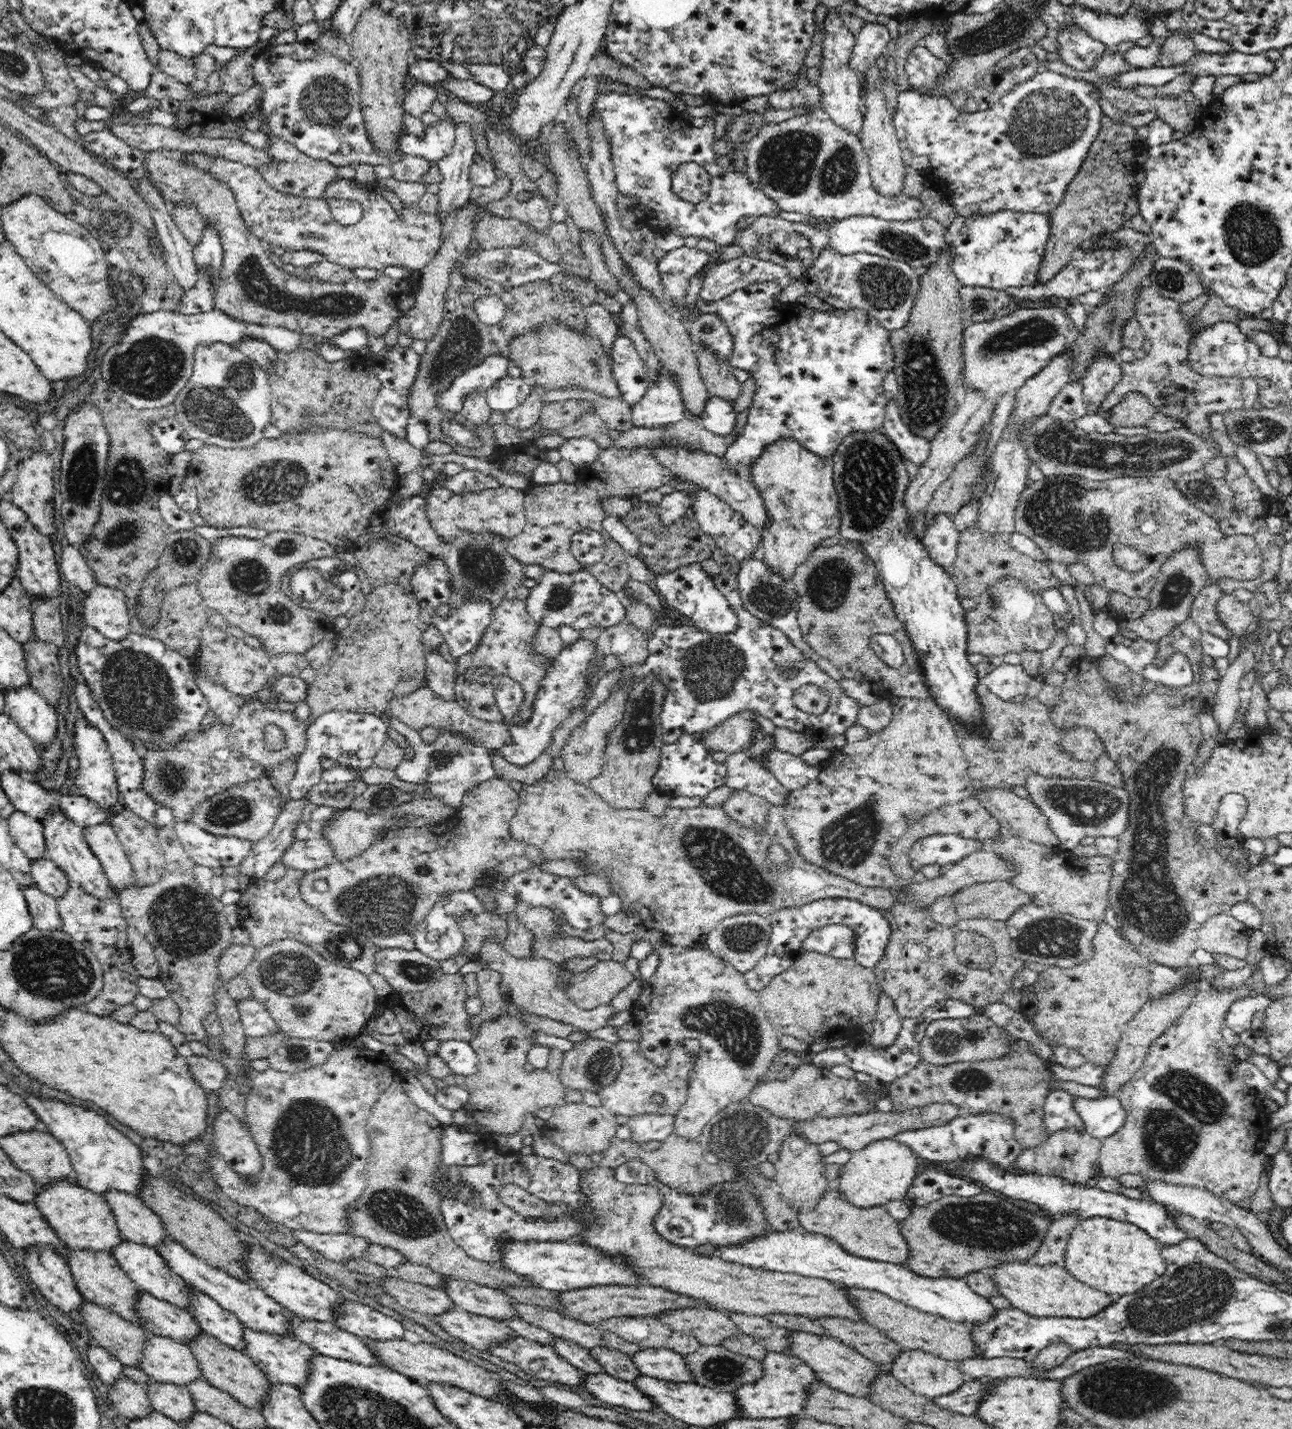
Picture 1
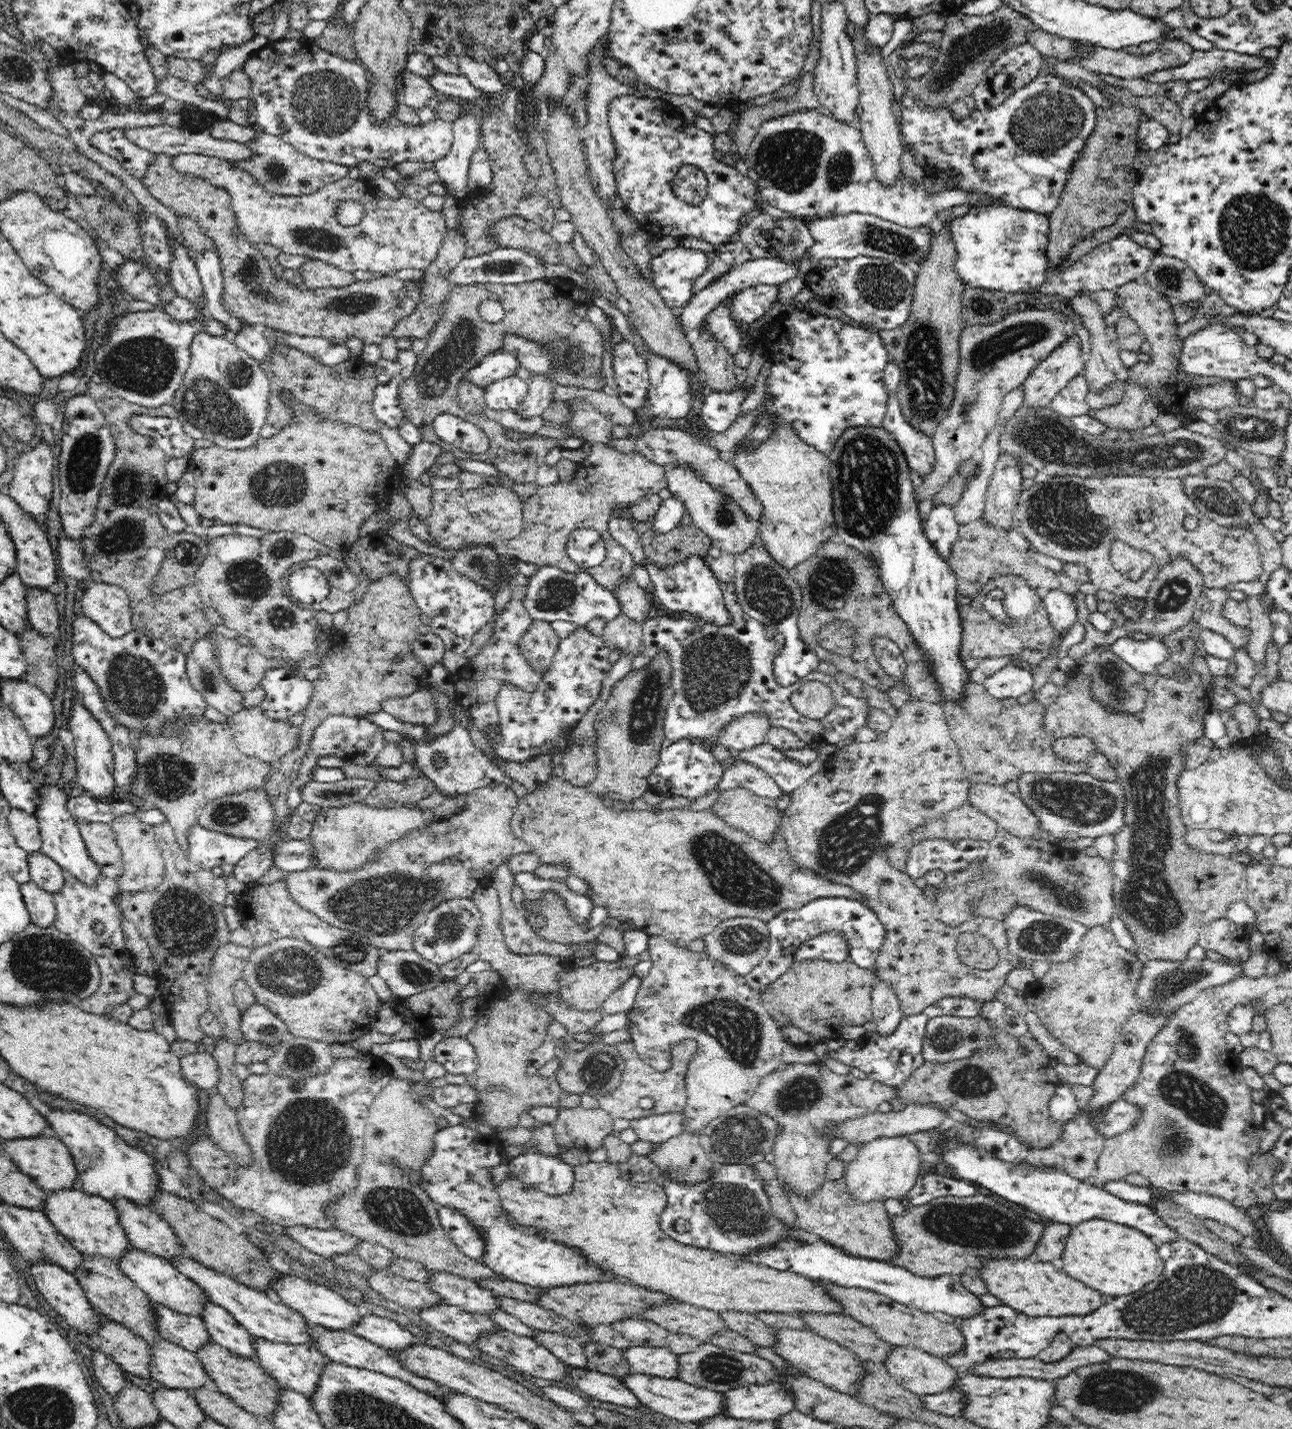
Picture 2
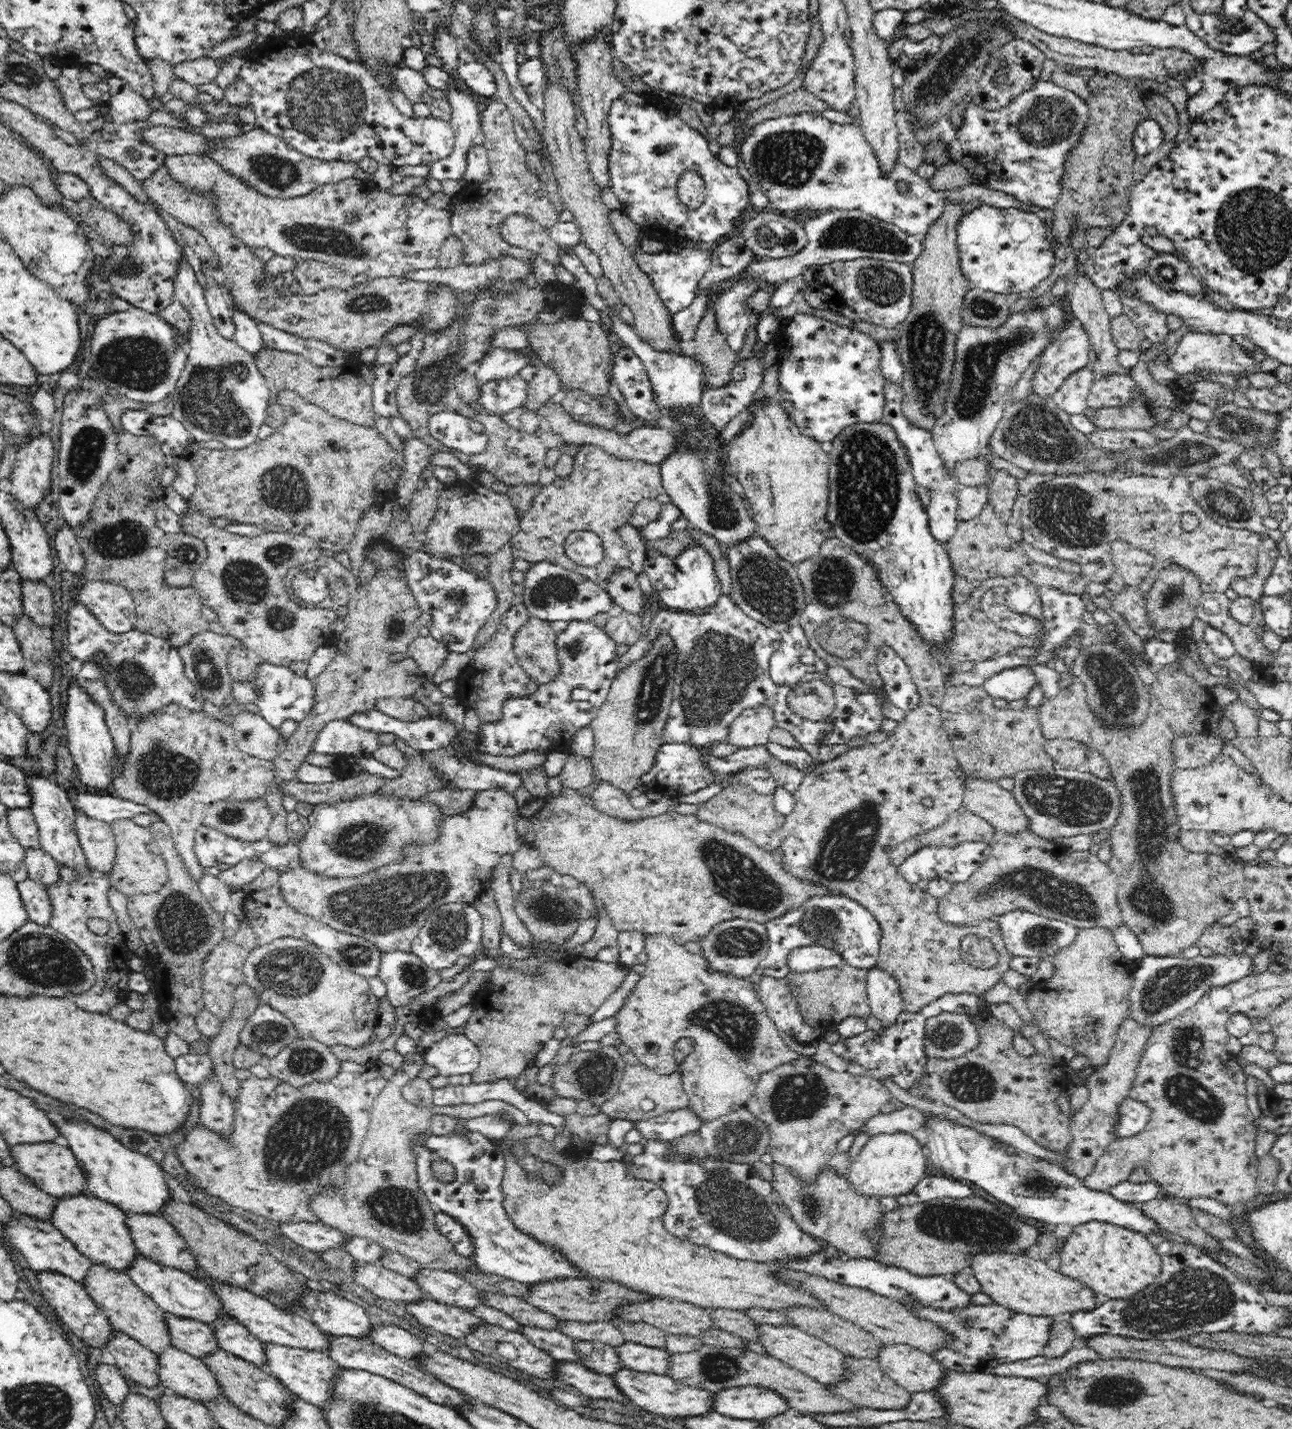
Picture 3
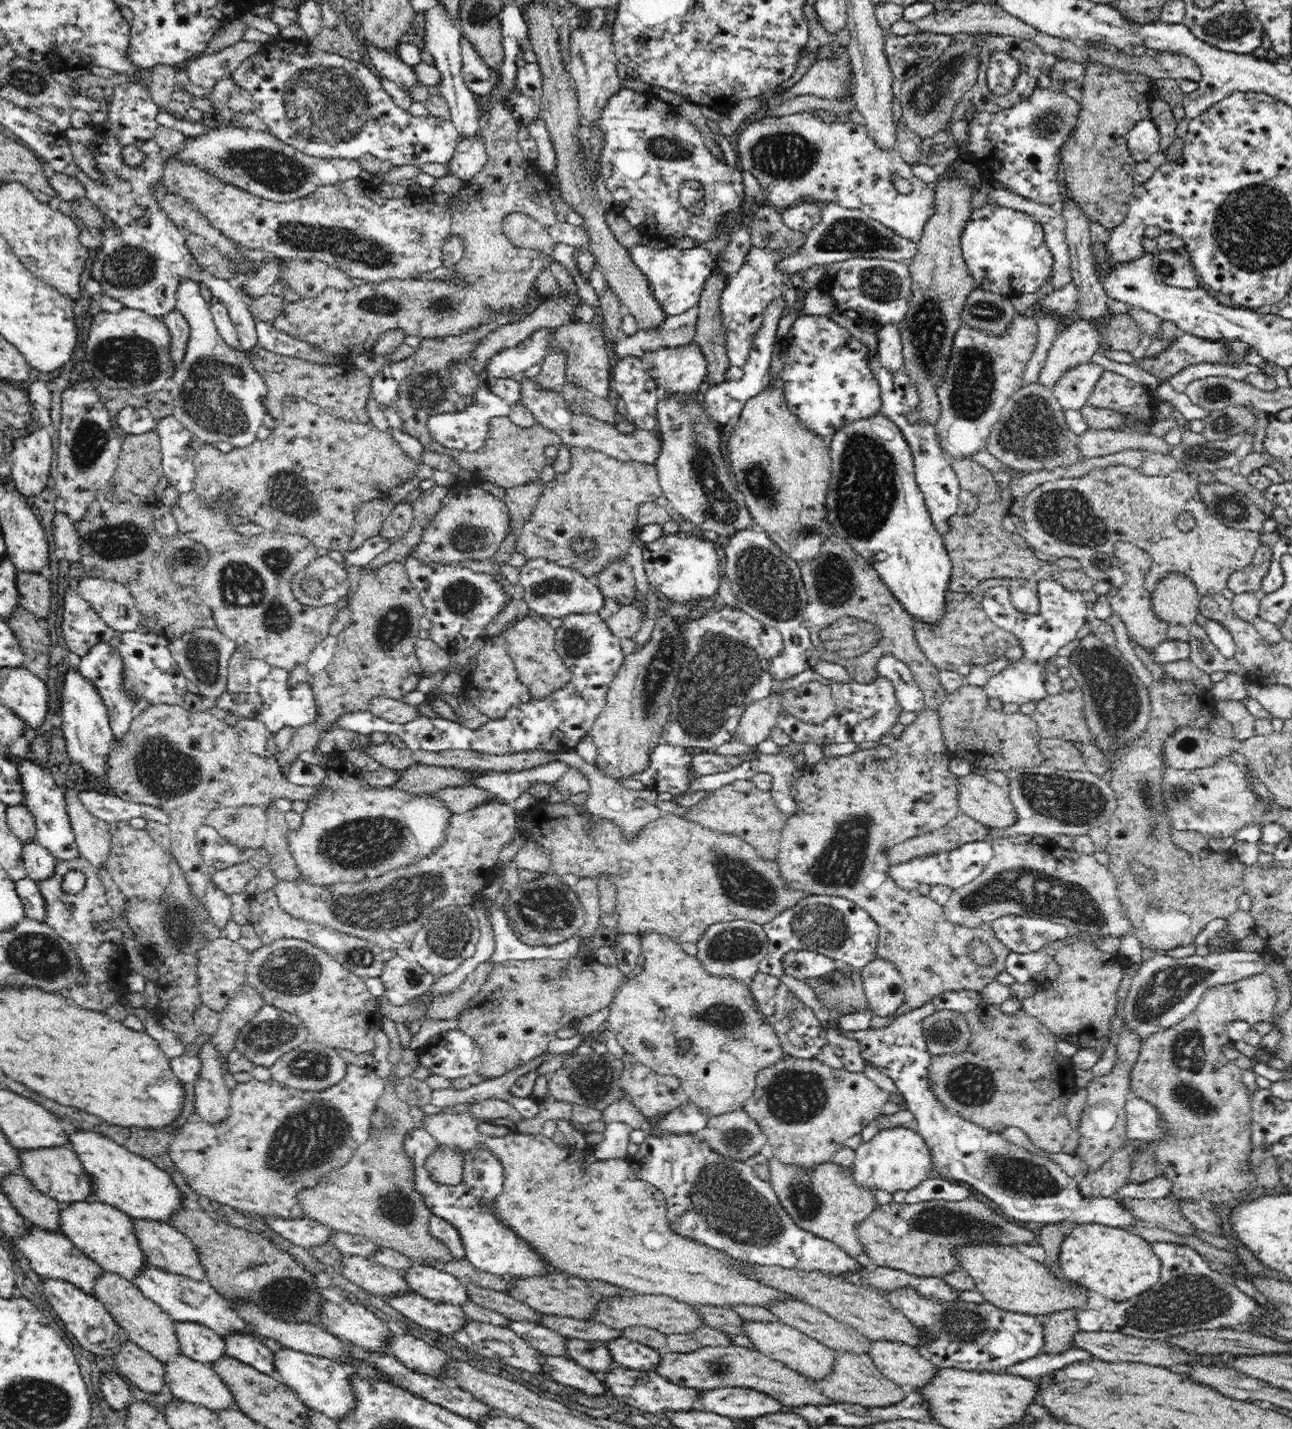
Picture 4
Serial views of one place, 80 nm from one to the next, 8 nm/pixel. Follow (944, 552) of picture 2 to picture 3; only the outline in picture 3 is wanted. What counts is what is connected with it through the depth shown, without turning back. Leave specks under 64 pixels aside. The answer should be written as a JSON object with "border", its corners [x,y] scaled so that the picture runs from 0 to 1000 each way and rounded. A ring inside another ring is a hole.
{"border":[[[686,269],[686,272],[687,281],[682,295],[692,300],[695,309],[697,309],[697,311],[700,314],[708,337],[721,343],[721,352],[716,356],[717,358],[718,371],[721,376],[724,377],[724,379],[731,383],[733,379],[740,374],[742,366],[740,360],[741,348],[738,347],[738,346],[743,339],[738,333],[735,333],[735,331],[731,328],[731,326],[729,326],[729,323],[726,320],[721,304],[718,302],[707,298],[698,288],[697,270]]]}

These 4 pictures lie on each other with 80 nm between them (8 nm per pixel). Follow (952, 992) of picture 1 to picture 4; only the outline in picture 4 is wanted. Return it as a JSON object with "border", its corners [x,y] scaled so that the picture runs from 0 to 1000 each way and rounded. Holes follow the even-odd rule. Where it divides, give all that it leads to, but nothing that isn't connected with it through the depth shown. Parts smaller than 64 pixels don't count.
{"border":[[[716,494],[714,497],[706,499],[706,504],[704,507],[701,507],[698,514],[693,516],[692,519],[689,521],[678,520],[676,521],[668,521],[666,523],[663,524],[663,526],[659,526],[656,528],[651,528],[646,530],[638,529],[635,533],[633,533],[631,535],[626,537],[626,538],[621,540],[618,542],[618,547],[615,549],[618,556],[616,556],[615,561],[617,563],[617,567],[613,571],[610,571],[607,579],[604,583],[604,589],[602,592],[602,596],[601,600],[604,603],[604,611],[607,613],[607,615],[613,619],[613,621],[622,621],[626,623],[628,626],[638,626],[650,627],[661,631],[666,635],[671,637],[676,645],[680,648],[680,663],[679,665],[679,670],[681,672],[687,673],[698,684],[698,689],[700,689],[700,703],[707,707],[715,704],[717,701],[723,700],[724,697],[730,694],[741,694],[741,693],[755,693],[759,695],[760,692],[762,692],[765,689],[771,686],[772,682],[779,679],[779,672],[782,665],[779,663],[777,661],[771,656],[771,652],[765,646],[761,646],[759,648],[750,650],[749,649],[745,649],[744,647],[739,647],[734,645],[729,640],[729,633],[724,631],[719,626],[714,626],[710,621],[700,621],[697,621],[697,619],[693,618],[693,615],[690,615],[690,605],[687,603],[687,596],[692,592],[698,591],[698,589],[702,589],[714,584],[724,582],[728,579],[731,579],[734,575],[737,575],[741,570],[743,570],[743,557],[742,557],[742,544],[737,539],[735,539],[735,533],[738,528],[733,523],[727,502],[726,496]],[[755,657],[757,661],[755,663],[748,663],[749,660]]]}

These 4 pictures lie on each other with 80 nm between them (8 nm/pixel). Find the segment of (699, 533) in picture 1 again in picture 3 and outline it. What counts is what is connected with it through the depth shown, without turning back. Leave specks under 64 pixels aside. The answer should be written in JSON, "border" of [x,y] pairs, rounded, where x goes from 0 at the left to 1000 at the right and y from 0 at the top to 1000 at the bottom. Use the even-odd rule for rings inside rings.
{"border":[[[491,368],[497,375],[497,379],[499,381],[500,386],[509,387],[519,391],[523,390],[531,385],[536,383],[543,383],[540,378],[537,377],[532,370],[526,372],[519,372],[515,376],[510,376],[508,378],[502,378],[498,376],[497,373],[499,368]]]}

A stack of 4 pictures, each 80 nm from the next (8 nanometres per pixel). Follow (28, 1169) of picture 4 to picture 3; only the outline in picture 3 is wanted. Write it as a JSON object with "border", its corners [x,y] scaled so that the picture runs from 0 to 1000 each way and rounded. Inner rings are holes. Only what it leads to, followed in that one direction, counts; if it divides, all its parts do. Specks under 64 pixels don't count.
{"border":[[[34,798],[34,799],[14,799],[6,802],[6,806],[10,814],[17,822],[22,823],[26,828],[34,834],[45,838],[50,836],[62,836],[62,830],[65,830],[65,822],[60,817],[60,812],[57,806],[47,798]]]}

